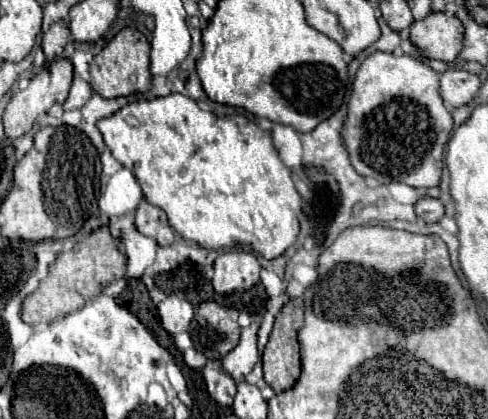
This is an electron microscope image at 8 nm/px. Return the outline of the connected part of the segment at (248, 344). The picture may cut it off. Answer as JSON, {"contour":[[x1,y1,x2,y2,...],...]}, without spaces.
{"contour":[[254,322,248,328,242,328,240,334,240,342,234,350,230,350,220,362,222,368,234,378,240,380,242,376,246,376,254,364,258,362,258,348,256,348,256,330,258,330,258,322]]}

